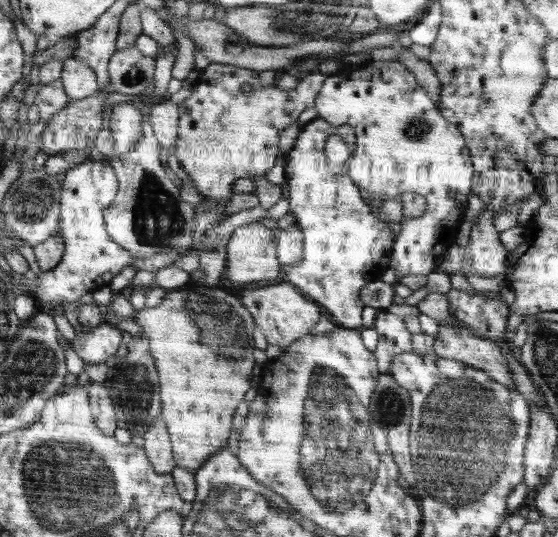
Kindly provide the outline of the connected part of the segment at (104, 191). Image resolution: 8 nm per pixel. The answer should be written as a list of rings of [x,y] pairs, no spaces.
[[[83,161],[66,171],[65,180],[62,182],[61,221],[58,223],[59,235],[66,244],[66,253],[53,270],[42,272],[36,279],[37,288],[31,294],[37,300],[38,310],[51,314],[57,305],[63,309],[63,301],[73,303],[87,293],[92,294],[108,287],[115,275],[122,273],[123,269],[131,264],[139,267],[139,271],[155,272],[175,265],[183,254],[189,252],[169,249],[158,256],[135,259],[131,251],[115,243],[106,230],[105,210],[117,195],[117,173],[113,173],[113,164],[110,161]]]

